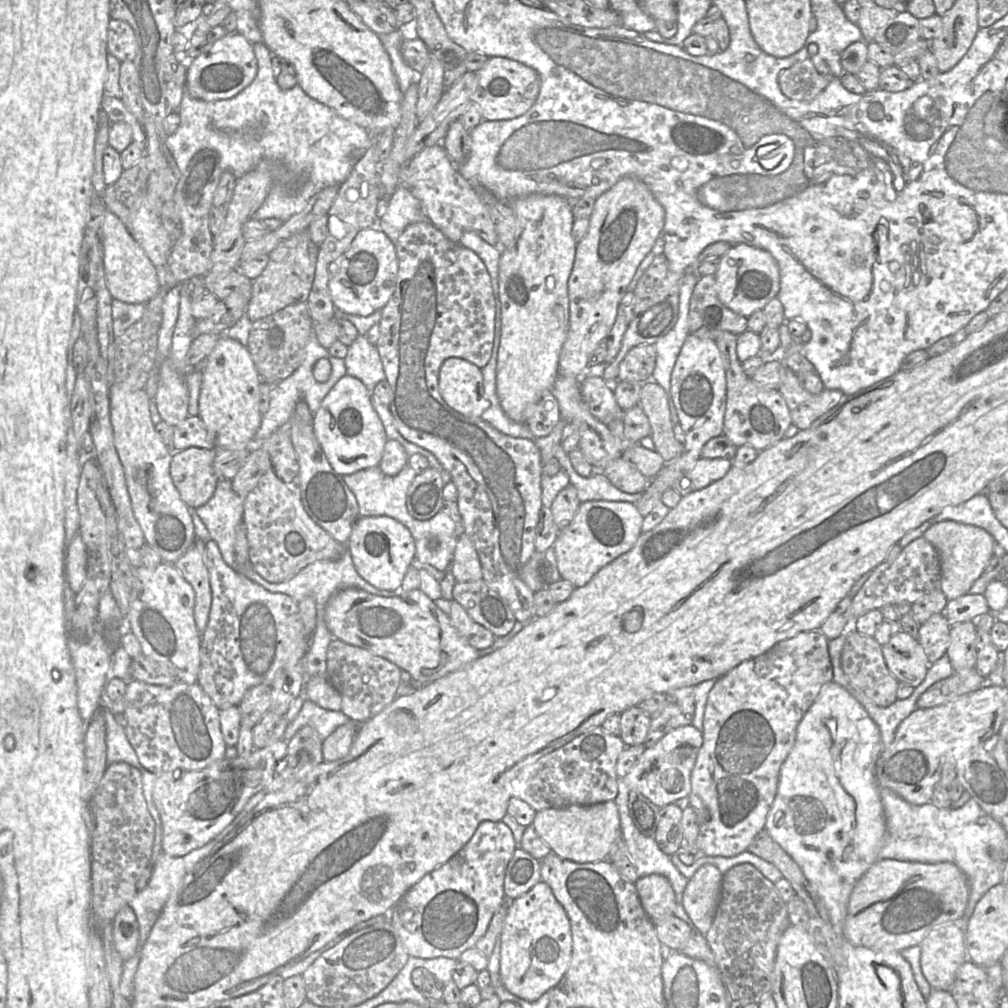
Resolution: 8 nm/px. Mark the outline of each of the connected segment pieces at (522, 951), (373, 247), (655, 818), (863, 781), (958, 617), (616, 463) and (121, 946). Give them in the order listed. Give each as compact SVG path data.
M544 882L511 900L500 935L499 977L503 986L521 999L535 999L550 991L568 970L572 958L570 920Z
M369 227L359 231L332 268L328 288L335 308L358 316L368 316L382 310L395 290L397 273L395 243L382 230Z
M629 789L628 809L636 828L643 835L654 838L660 819L660 807L640 792Z
M831 681L824 684L817 698L804 714L797 727L795 744L780 769L777 793L766 818L765 830L799 865L809 883L811 895L824 906L828 912L830 923L842 936L844 923L848 915L847 907L851 892L859 878L879 859L878 855L887 833L886 815L880 796L881 787L878 785L875 777L876 761L883 748L879 727L865 708L845 688L836 682Z
M966 594L949 600L944 615L949 625L973 621L979 615L991 612L983 594Z
M622 456L612 460L604 469L603 474L619 490L629 493L643 493L649 480L637 467Z
M125 906L112 920L113 946L121 958L130 959L137 950L139 927L134 910Z

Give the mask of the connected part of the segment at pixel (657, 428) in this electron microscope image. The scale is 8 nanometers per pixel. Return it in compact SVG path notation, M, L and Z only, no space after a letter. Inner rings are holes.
M655 381L644 383L638 406L647 415L650 426L650 437L655 450L662 456L665 463L677 459L683 451L683 446L676 440L671 421L668 395Z

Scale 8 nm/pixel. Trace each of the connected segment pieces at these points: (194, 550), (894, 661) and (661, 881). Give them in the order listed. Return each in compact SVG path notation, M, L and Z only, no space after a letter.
M197 539L194 545L173 564L195 591L194 618L201 634L207 627L212 604L209 572L203 561L204 550L204 542Z
M899 631L882 646L886 665L899 683L919 686L925 679L930 663L919 641Z
M658 874L644 876L635 882L635 886L643 909L655 924L674 915L675 892L666 877Z

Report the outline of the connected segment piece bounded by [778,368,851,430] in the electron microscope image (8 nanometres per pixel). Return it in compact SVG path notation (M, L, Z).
M789 368L784 370L778 391L789 407L792 423L800 430L810 428L815 420L837 406L844 397L851 396L840 390L830 389L811 394L800 385L795 373Z

